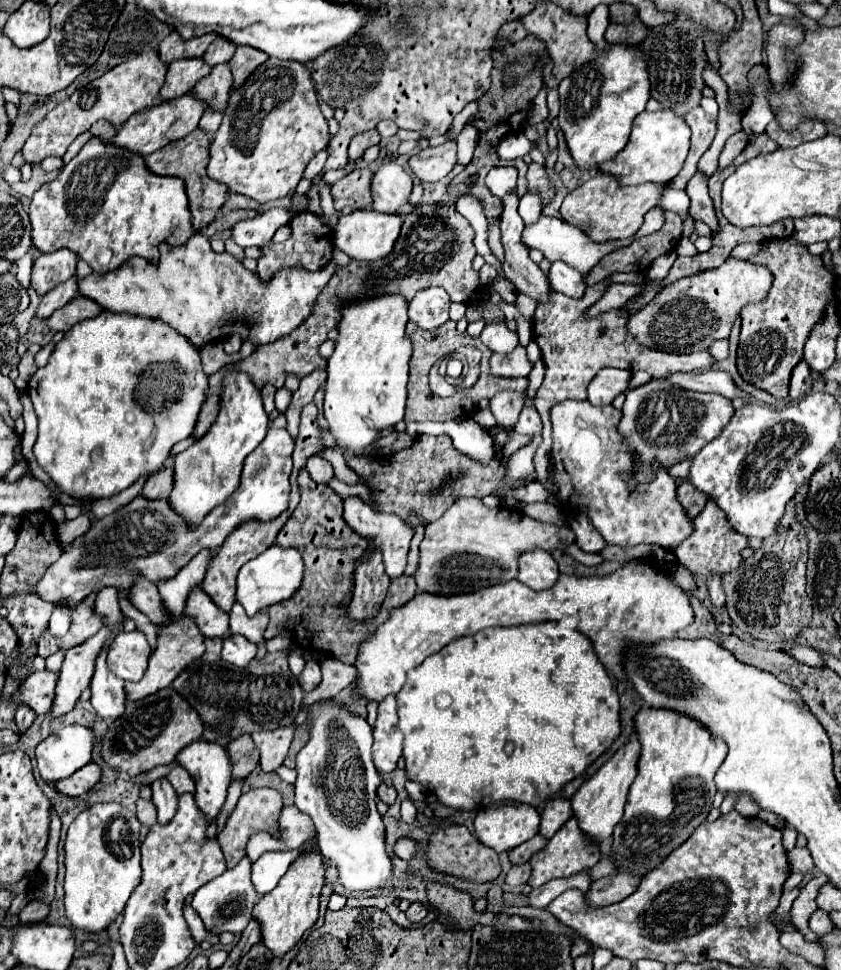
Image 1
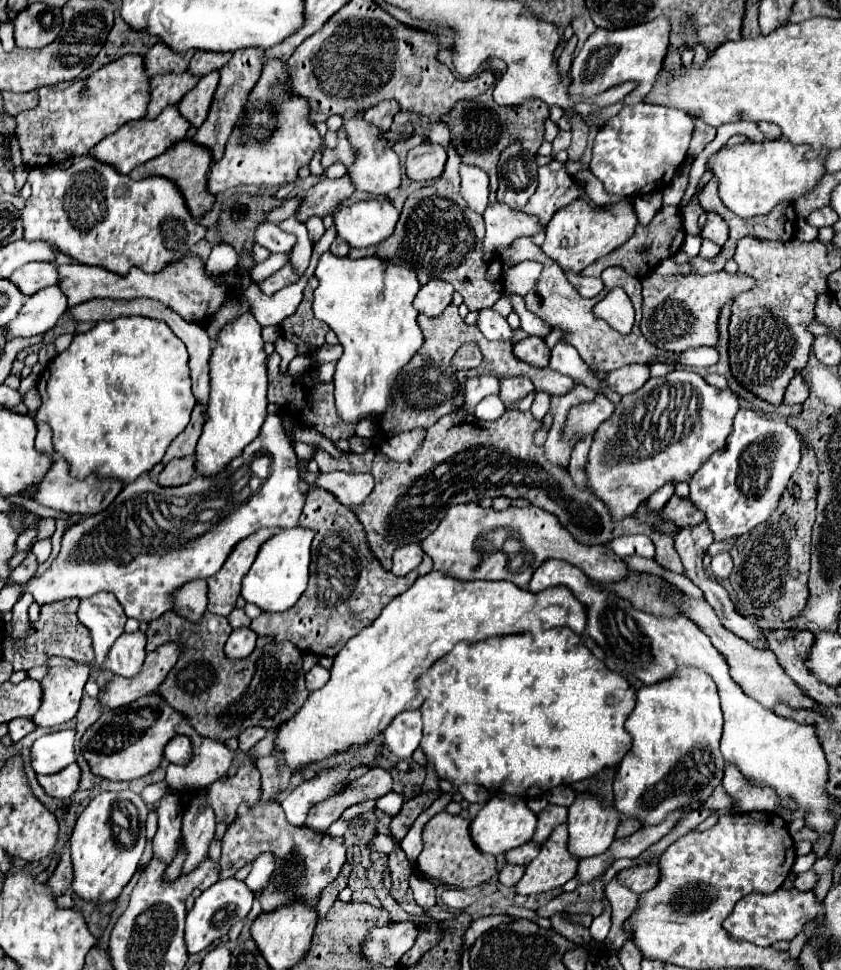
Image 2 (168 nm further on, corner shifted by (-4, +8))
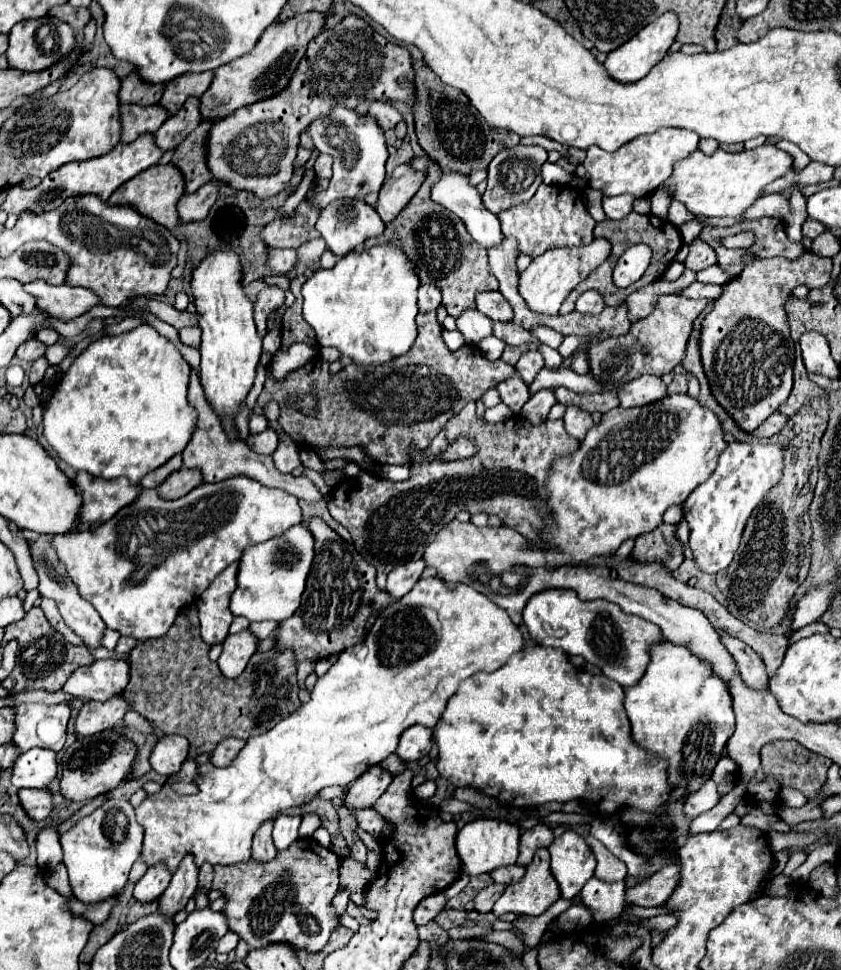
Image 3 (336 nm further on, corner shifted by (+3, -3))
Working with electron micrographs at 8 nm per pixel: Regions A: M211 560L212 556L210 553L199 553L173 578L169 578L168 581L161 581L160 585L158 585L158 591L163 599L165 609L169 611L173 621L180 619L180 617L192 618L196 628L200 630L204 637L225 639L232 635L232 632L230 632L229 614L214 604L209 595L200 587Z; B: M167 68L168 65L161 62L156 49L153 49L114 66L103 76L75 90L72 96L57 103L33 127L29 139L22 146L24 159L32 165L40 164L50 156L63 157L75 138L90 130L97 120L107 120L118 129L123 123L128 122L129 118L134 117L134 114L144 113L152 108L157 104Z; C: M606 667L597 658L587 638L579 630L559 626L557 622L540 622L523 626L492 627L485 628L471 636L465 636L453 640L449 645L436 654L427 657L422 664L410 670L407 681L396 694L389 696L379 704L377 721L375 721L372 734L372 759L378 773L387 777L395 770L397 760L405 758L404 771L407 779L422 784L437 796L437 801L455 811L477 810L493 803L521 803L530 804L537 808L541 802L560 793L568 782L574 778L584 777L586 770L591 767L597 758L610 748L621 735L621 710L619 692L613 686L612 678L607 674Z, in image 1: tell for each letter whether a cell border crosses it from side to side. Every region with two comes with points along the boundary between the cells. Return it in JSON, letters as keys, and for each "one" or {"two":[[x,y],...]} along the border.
{"A":{"two":[[199,585],[195,585],[186,595],[181,612],[182,616]]},"B":"one","C":{"two":[[396,697],[398,729],[403,735],[402,755]]}}

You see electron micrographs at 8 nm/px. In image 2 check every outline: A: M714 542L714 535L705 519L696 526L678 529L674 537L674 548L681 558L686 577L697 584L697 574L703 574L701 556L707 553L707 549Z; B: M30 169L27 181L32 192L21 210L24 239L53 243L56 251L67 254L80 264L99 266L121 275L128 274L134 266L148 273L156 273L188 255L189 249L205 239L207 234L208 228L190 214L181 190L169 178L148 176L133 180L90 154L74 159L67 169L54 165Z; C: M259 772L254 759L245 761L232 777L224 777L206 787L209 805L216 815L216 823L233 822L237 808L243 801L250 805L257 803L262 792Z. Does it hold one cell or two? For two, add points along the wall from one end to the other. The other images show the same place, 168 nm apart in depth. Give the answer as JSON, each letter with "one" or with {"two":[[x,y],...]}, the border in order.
{"A":"one","B":"one","C":"one"}

